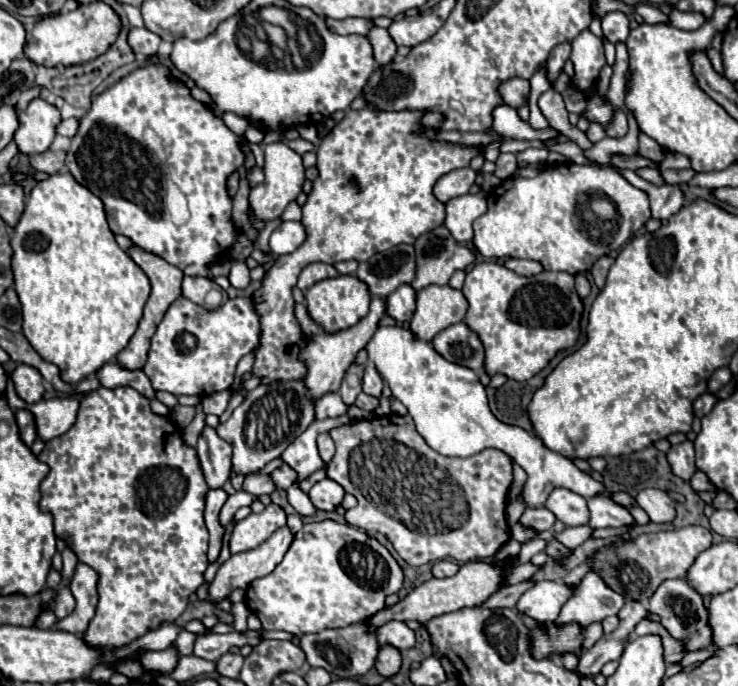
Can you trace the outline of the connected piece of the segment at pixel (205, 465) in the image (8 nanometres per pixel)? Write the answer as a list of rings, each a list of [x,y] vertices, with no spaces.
[[[204,426],[198,444],[198,460],[210,488],[220,488],[232,474],[232,446],[210,426]]]

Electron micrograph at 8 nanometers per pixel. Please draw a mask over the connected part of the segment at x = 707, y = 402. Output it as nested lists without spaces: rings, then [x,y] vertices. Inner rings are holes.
[[[702,394],[700,398],[696,398],[696,402],[694,402],[694,416],[698,416],[698,418],[702,418],[704,414],[708,414],[710,410],[712,410],[712,406],[714,406],[714,402],[716,402],[718,398],[714,396],[714,394]]]

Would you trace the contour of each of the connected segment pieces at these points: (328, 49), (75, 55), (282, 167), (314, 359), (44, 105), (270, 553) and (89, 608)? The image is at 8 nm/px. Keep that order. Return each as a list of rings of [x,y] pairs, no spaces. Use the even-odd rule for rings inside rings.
[[[300,8],[298,16],[310,18],[310,24],[316,28],[324,44],[322,56],[310,68],[270,68],[268,64],[250,60],[236,42],[242,12],[224,20],[218,30],[204,40],[178,38],[172,44],[170,58],[180,72],[190,76],[198,88],[212,96],[220,112],[234,112],[238,116],[258,120],[268,128],[320,124],[336,110],[346,110],[362,92],[374,70],[374,54],[366,36],[334,34],[328,30],[324,18],[310,12],[304,14],[304,10],[306,8]]]
[[[104,2],[82,4],[72,12],[62,12],[56,16],[42,18],[26,38],[24,54],[28,60],[42,66],[76,66],[102,56],[118,38],[122,30],[120,16]]]
[[[272,142],[264,146],[264,156],[266,156],[266,166],[264,174],[266,180],[260,186],[254,186],[250,192],[250,206],[256,212],[258,218],[262,220],[274,220],[278,218],[284,208],[296,200],[296,196],[302,192],[304,184],[304,166],[302,166],[302,156],[296,154],[290,146],[284,142]]]
[[[372,298],[370,300],[370,312],[366,318],[362,318],[356,326],[342,330],[340,334],[316,334],[316,338],[310,338],[306,348],[300,350],[300,360],[304,362],[308,374],[306,374],[306,382],[308,382],[308,390],[312,390],[312,398],[320,398],[326,392],[332,390],[340,390],[340,382],[348,370],[348,366],[356,360],[358,352],[362,348],[366,348],[366,344],[370,342],[370,338],[374,336],[374,332],[378,330],[378,324],[382,320],[382,316],[386,314],[386,300],[384,298]]]
[[[34,98],[18,118],[20,128],[14,134],[14,142],[24,154],[48,150],[56,136],[56,126],[62,122],[60,110],[42,98]]]
[[[284,526],[280,530],[276,530],[276,534],[272,534],[272,538],[268,538],[268,542],[260,544],[256,550],[248,550],[244,554],[232,554],[216,572],[214,580],[210,582],[210,590],[208,590],[208,600],[212,602],[218,602],[226,596],[230,596],[232,590],[236,588],[246,588],[252,580],[256,578],[262,578],[262,576],[268,576],[270,572],[274,572],[274,568],[284,560],[288,548],[292,546],[292,540],[294,540],[294,532]]]
[[[78,562],[70,582],[70,590],[76,598],[76,608],[68,618],[60,620],[58,626],[60,630],[82,634],[88,628],[88,622],[94,616],[98,604],[98,572],[88,564]]]

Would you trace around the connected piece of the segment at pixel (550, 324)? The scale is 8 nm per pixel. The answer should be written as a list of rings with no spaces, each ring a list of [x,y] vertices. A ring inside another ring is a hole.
[[[482,262],[466,274],[462,294],[468,300],[464,324],[478,334],[486,358],[488,376],[502,374],[516,382],[526,382],[542,372],[550,360],[578,342],[582,300],[574,290],[574,276],[564,272],[542,272],[538,276],[520,276],[502,264]]]

